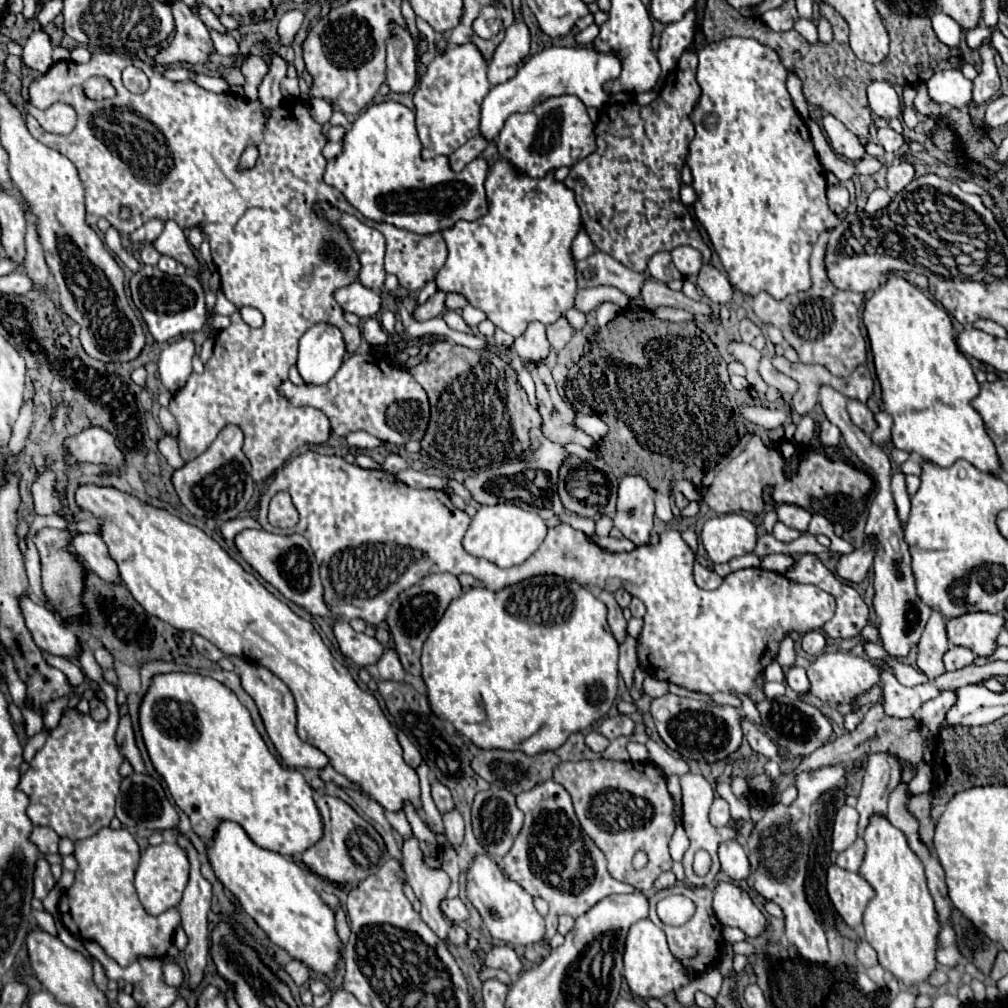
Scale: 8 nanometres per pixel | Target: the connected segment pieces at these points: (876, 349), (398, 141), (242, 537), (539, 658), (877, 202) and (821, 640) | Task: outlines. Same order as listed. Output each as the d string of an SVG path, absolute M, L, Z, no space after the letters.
M890 274L888 280L872 294L864 304L864 324L874 354L876 376L882 386L884 412L894 418L892 444L900 450L914 452L922 462L932 462L940 468L952 466L956 460L968 460L986 474L1000 474L1000 458L994 442L984 430L980 414L972 408L972 400L978 396L978 382L974 370L964 354L960 354L948 312L934 300L926 298L914 284L900 276Z
M398 102L368 106L342 138L342 154L328 160L324 182L344 194L344 198L374 222L432 234L452 228L458 220L476 220L488 212L484 180L488 164L484 158L472 160L460 174L450 170L448 158L422 160L422 144L414 128L414 112Z
M244 530L236 536L236 548L240 554L250 562L250 566L266 580L270 582L286 600L296 602L300 608L314 616L322 616L328 620L338 620L332 610L328 610L324 602L324 588L320 582L320 568L312 554L312 548L308 540L300 534L270 534L266 530Z
M556 574L546 576L534 576L524 582L506 586L504 590L492 592L488 588L470 588L460 598L456 598L448 610L444 612L442 620L434 626L428 640L424 642L422 650L422 678L428 686L428 700L434 710L434 714L442 716L444 720L450 720L456 730L470 738L480 748L498 748L498 750L522 750L524 754L538 754L540 750L556 750L560 748L566 738L572 732L586 730L592 722L606 716L610 706L616 700L616 686L618 686L618 659L619 645L616 638L610 632L608 620L606 620L606 606L588 590L586 586L580 586L578 582L560 578Z
M874 190L870 196L868 196L868 204L866 204L866 212L868 214L874 214L876 210L882 210L886 204L890 204L890 194L886 190Z
M812 630L802 638L802 650L810 656L818 656L824 648L826 648L826 638L818 630Z

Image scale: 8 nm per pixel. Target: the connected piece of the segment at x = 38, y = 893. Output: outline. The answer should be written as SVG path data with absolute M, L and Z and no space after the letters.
M42 858L36 864L36 872L34 872L34 898L44 900L46 894L56 886L56 880L52 878L50 872L50 864Z

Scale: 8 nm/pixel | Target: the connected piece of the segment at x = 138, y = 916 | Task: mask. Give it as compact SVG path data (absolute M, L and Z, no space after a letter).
M102 828L94 836L78 840L74 846L74 856L78 860L74 884L64 892L66 900L58 900L60 920L68 932L78 940L100 944L106 956L116 960L122 968L138 958L164 958L180 926L180 914L176 908L170 908L160 916L150 916L142 908L134 888L140 848L132 834L124 828Z

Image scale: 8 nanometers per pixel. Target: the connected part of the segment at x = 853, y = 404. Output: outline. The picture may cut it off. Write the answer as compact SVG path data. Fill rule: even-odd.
M848 400L846 404L848 408L848 414L852 418L852 422L864 430L866 434L870 434L874 428L876 428L876 422L874 422L874 414L868 410L868 406L864 402L856 402L856 400Z

